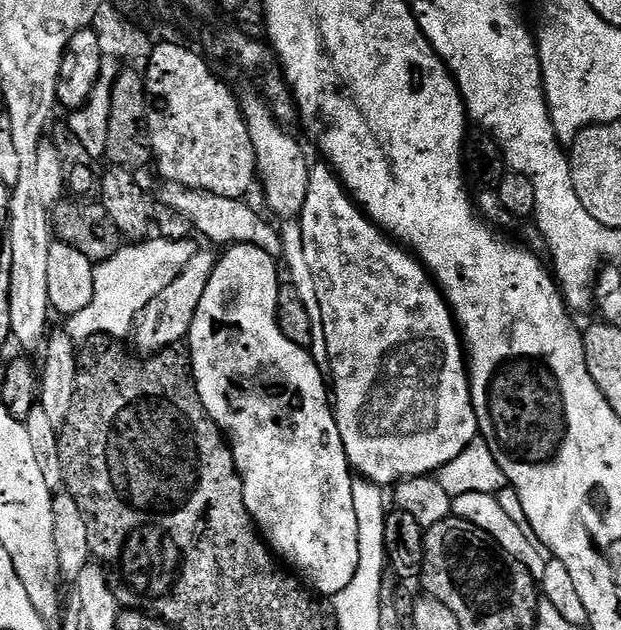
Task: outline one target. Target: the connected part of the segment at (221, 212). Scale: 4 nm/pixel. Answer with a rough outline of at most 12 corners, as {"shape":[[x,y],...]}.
{"shape":[[160,184],[181,211],[210,244],[282,254],[280,230],[246,200]]}

